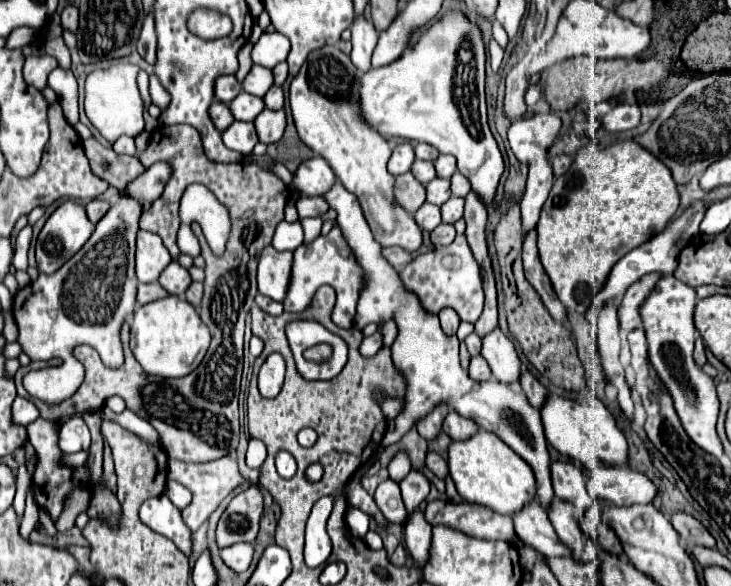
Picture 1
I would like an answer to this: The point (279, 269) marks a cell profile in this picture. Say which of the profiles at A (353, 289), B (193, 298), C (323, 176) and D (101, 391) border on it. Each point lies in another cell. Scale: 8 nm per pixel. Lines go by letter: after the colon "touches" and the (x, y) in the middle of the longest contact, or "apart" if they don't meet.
A: touches (290, 277)
B: apart
C: apart
D: touches (257, 267)

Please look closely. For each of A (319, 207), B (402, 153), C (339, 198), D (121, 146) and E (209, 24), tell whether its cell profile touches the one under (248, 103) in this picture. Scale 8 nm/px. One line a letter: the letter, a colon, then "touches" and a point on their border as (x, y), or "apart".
A: apart
B: apart
C: apart
D: apart
E: apart

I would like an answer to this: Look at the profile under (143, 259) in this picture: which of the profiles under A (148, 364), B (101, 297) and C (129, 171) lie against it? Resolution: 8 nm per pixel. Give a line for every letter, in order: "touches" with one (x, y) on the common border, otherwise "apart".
A: apart
B: touches (135, 256)
C: apart

